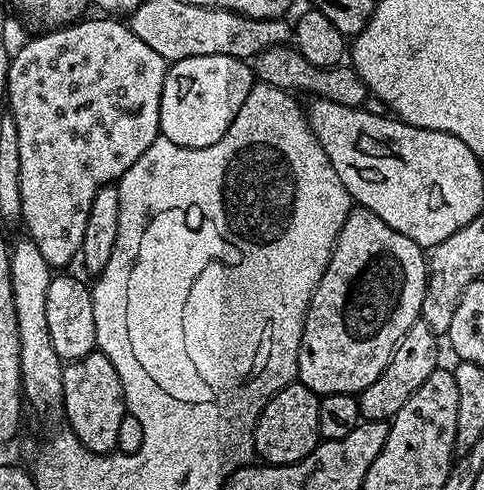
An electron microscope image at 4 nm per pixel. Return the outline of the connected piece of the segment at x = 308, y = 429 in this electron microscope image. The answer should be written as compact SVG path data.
M298 380L277 391L255 420L256 455L272 466L288 466L309 456L309 452L313 452L313 448L321 441L317 424L319 400L320 395L305 388L305 384Z

